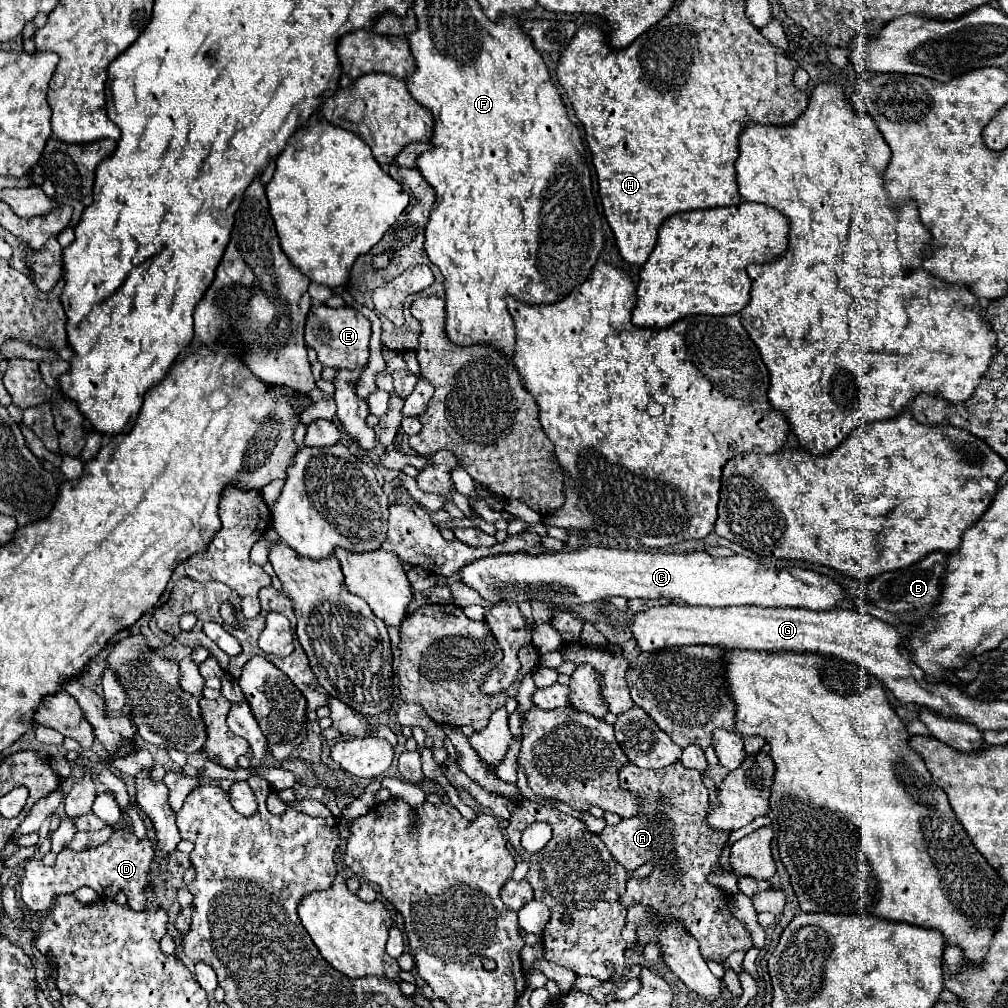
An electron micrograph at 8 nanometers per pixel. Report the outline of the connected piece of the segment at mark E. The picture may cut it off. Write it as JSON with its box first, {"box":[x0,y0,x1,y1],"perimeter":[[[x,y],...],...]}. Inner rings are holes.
{"box":[305,304,371,368],"perimeter":[[[325,304],[313,306],[309,316],[307,316],[307,324],[305,324],[305,342],[317,350],[319,362],[323,366],[331,366],[331,368],[363,368],[369,362],[369,338],[371,338],[371,324],[369,320],[349,308],[329,308]]]}

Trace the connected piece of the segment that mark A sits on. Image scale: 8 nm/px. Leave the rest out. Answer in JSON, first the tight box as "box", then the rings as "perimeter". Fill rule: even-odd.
{"box":[599,760,753,962],"perimeter":[[[679,760],[659,770],[643,770],[633,764],[623,766],[619,782],[623,788],[641,798],[641,814],[635,818],[623,818],[617,826],[605,826],[599,838],[625,870],[635,870],[645,862],[655,866],[655,870],[645,878],[629,878],[625,894],[619,896],[619,902],[625,908],[633,902],[649,906],[647,918],[637,926],[639,944],[645,946],[647,942],[657,940],[659,926],[671,918],[677,918],[701,944],[701,954],[705,960],[723,962],[733,950],[747,950],[753,942],[747,928],[727,910],[727,894],[707,882],[707,874],[719,870],[717,858],[731,832],[715,830],[707,824],[709,790],[705,788],[703,778],[705,772],[685,768]],[[657,796],[667,796],[673,806],[657,804]],[[651,912],[657,912],[653,924],[649,924]]]}

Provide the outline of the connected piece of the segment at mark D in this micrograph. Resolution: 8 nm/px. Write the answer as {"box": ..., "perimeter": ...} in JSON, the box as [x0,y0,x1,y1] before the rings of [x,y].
{"box":[21,828,155,912],"perimeter":[[[127,828],[113,832],[113,836],[95,848],[87,848],[83,852],[73,852],[69,848],[61,850],[53,866],[45,866],[41,860],[29,860],[25,864],[25,874],[21,880],[21,900],[25,906],[33,912],[37,910],[49,910],[51,898],[55,894],[73,894],[75,890],[89,886],[99,896],[111,898],[117,892],[125,892],[129,906],[133,910],[143,910],[145,904],[145,886],[147,886],[147,874],[149,864],[155,858],[155,848],[149,840],[139,840],[135,834]]]}

